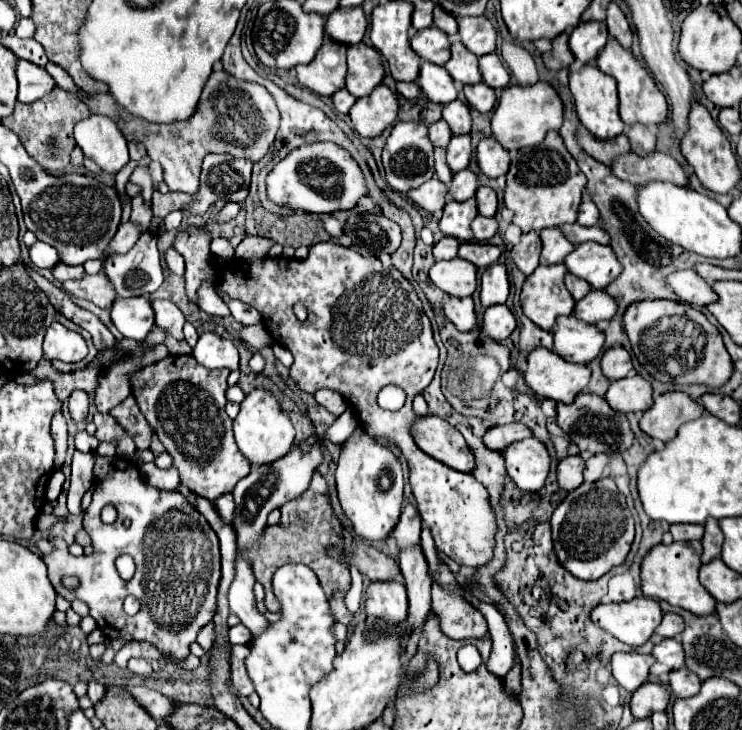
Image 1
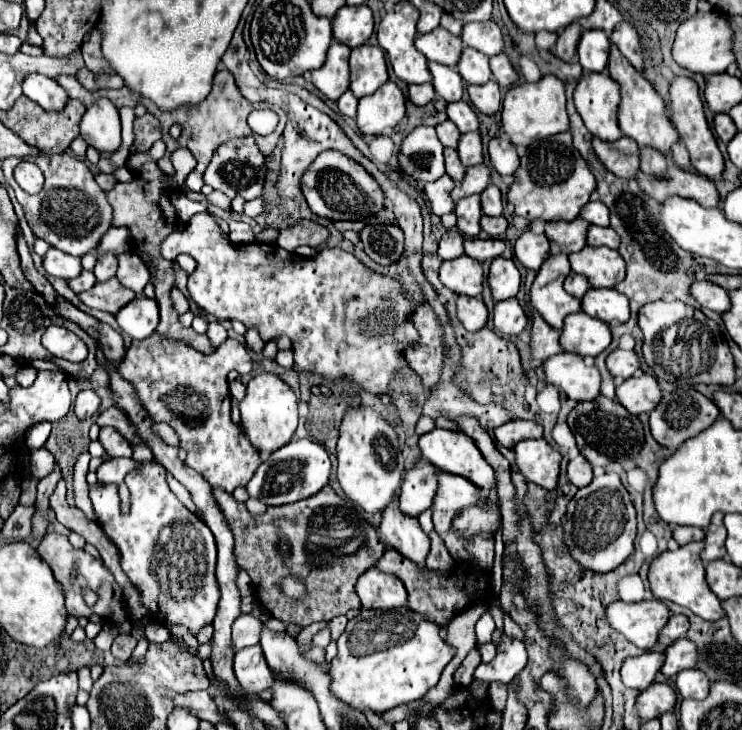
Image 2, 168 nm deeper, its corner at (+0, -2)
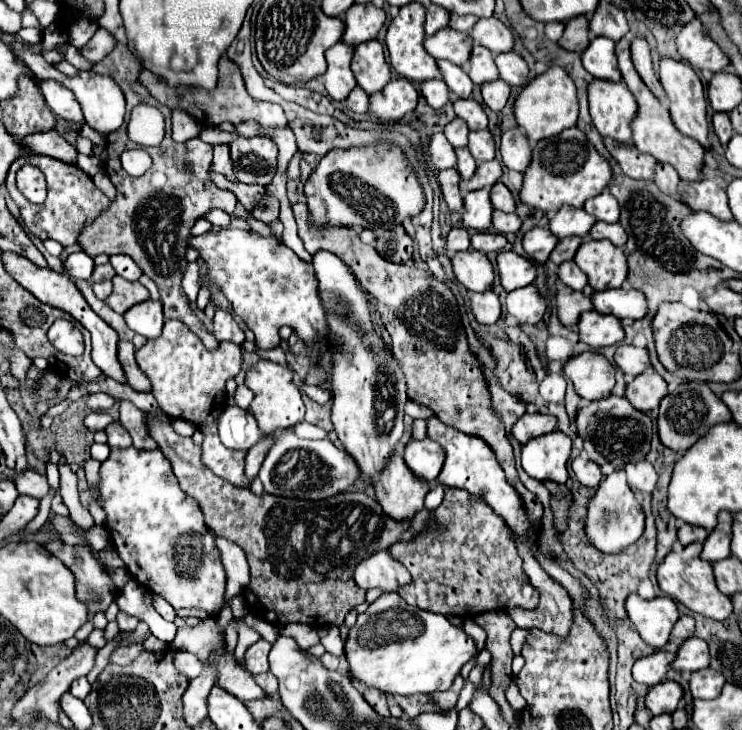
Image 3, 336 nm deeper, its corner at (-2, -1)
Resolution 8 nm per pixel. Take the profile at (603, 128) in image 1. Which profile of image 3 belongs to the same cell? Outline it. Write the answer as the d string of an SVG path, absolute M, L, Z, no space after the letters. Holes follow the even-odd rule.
M592 81L588 87L588 101L590 101L590 115L592 123L598 129L602 137L612 137L620 143L630 143L632 141L632 129L630 123L638 113L638 103L634 95L628 91L624 83L612 83L612 81Z

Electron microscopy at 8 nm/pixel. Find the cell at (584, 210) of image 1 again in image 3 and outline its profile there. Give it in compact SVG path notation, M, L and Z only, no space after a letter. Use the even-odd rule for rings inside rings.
M604 189L600 195L588 199L584 203L584 209L594 215L596 219L600 221L606 221L606 223L616 223L618 217L620 217L620 205L614 197L610 197L610 193Z

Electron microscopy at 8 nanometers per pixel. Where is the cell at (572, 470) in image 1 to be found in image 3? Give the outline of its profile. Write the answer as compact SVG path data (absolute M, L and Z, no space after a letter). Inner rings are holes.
M582 453L572 461L572 469L576 473L576 479L586 487L598 487L598 483L602 481L602 471L598 463L590 461L586 453Z

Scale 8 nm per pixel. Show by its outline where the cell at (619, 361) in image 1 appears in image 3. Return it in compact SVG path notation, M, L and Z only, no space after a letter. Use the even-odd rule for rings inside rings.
M620 345L616 349L614 361L630 377L644 373L650 367L648 349L640 349L640 347L634 347L634 345Z

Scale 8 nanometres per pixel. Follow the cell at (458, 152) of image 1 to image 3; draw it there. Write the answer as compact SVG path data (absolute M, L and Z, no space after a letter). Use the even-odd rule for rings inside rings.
M470 131L470 143L468 143L470 153L474 155L476 163L484 163L494 159L496 155L496 145L490 135L490 131Z

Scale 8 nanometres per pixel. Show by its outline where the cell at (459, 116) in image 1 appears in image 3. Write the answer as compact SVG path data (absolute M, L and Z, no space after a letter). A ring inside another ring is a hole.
M468 97L468 99L456 99L454 101L454 111L456 111L456 115L460 119L464 119L468 123L468 127L472 131L488 127L488 117L484 113L484 107L478 101L474 101L472 97Z

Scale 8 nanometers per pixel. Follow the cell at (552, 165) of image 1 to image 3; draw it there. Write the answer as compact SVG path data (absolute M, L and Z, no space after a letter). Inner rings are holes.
M570 127L550 139L538 141L538 145L534 147L532 163L524 171L520 199L526 205L542 209L546 213L556 213L562 205L572 205L580 209L586 199L602 193L610 179L610 163L596 151L596 147L578 127Z

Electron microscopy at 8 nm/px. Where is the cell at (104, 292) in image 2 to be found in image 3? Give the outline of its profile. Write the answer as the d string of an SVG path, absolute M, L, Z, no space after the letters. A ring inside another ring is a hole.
M114 275L112 283L114 283L114 291L106 299L106 305L110 305L120 315L126 313L130 307L150 299L148 289L144 289L144 285L140 281L126 281L124 277Z

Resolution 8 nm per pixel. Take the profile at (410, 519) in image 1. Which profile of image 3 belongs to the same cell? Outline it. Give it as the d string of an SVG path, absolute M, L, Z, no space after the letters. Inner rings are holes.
M428 437L420 441L410 439L404 449L404 461L418 477L426 481L436 481L444 465L444 449Z

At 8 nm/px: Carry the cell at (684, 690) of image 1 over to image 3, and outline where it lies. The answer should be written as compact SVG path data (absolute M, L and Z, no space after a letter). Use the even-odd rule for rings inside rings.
M714 669L696 671L692 673L692 679L690 679L690 691L692 691L692 697L696 699L716 699L724 685L726 685L726 679L722 677L722 673Z

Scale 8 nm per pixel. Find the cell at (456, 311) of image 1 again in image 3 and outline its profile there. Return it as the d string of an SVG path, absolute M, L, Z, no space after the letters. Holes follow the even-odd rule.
M494 291L472 293L470 301L472 301L472 311L474 311L474 317L478 319L478 323L492 325L500 319L502 305L500 305L500 299L496 297Z

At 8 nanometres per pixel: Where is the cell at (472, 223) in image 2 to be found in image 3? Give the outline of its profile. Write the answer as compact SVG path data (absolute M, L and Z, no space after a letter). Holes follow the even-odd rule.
M486 189L470 191L464 197L462 223L464 223L464 227L486 231L492 225L492 211L494 211L494 207L490 203L490 193Z

